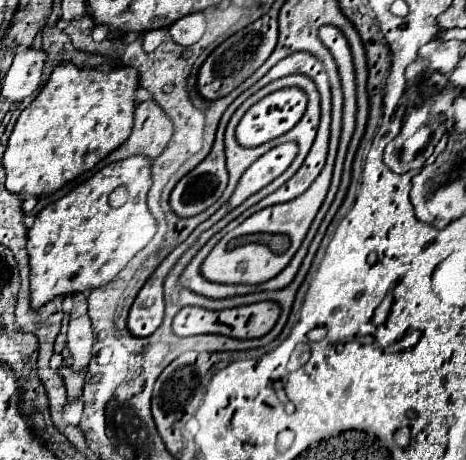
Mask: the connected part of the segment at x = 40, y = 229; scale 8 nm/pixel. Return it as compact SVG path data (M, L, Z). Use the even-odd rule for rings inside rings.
M143 157L111 163L35 217L27 237L31 309L43 307L57 295L67 297L107 285L153 239L157 223L145 203L151 177L143 177L143 163ZM119 185L127 187L129 199L123 207L113 209L103 193Z

